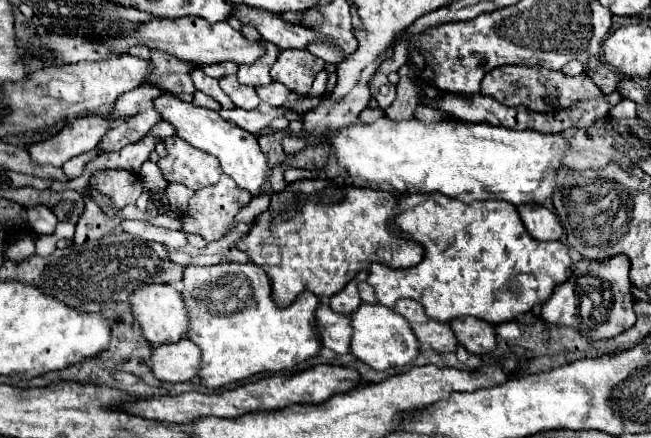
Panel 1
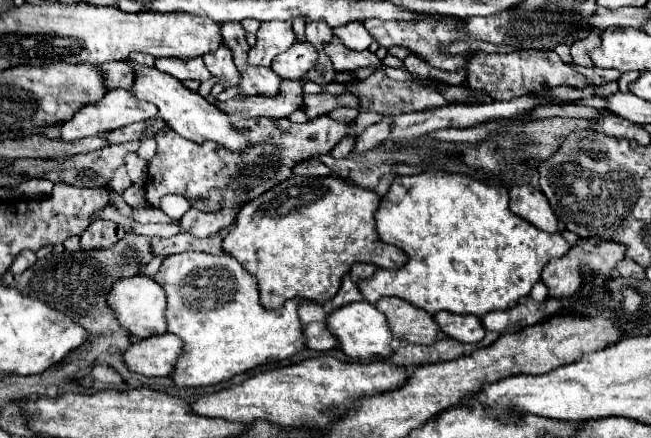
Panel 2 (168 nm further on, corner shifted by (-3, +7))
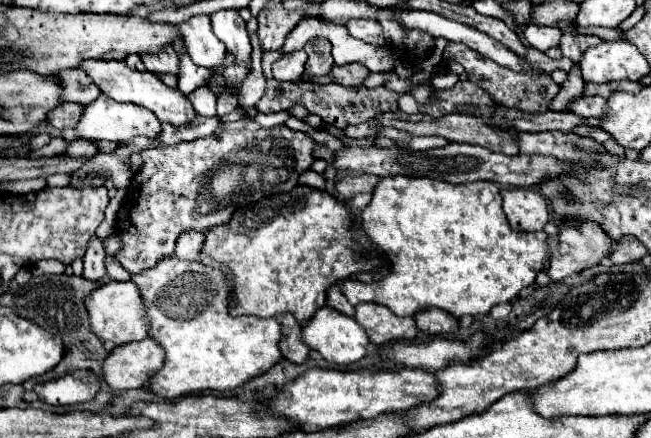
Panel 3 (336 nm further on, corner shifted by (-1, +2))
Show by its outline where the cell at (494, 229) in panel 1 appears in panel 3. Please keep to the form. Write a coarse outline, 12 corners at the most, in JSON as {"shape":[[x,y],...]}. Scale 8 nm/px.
{"shape":[[381,178],[347,300],[489,314],[545,268],[493,182]]}

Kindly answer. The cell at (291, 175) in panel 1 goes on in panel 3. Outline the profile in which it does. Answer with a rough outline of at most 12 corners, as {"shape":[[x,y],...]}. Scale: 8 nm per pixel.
{"shape":[[311,170],[299,176],[299,184],[325,190],[323,176]]}

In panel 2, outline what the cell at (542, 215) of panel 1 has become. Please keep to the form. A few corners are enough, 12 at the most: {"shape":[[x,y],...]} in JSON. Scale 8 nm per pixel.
{"shape":[[529,185],[509,191],[513,213],[547,233],[559,221],[543,193]]}

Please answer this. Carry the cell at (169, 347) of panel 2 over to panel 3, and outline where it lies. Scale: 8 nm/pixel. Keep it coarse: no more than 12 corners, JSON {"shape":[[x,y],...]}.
{"shape":[[151,338],[113,348],[103,378],[113,390],[141,388],[163,366]]}

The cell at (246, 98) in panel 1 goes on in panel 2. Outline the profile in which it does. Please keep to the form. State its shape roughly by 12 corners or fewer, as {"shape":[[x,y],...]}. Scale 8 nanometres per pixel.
{"shape":[[229,47],[203,57],[217,83],[211,95],[217,97],[229,87],[237,87],[241,73],[233,63]]}

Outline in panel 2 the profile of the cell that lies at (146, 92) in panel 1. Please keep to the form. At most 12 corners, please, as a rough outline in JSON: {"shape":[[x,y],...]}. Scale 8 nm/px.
{"shape":[[113,89],[61,125],[61,141],[155,117],[155,105]]}

